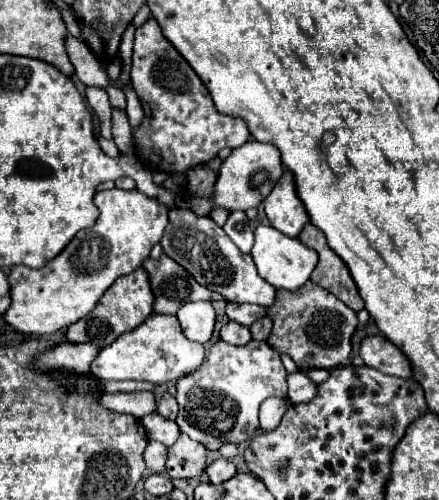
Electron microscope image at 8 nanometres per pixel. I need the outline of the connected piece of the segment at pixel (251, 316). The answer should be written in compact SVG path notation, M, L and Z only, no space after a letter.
M228 302L226 304L226 316L232 320L232 322L238 322L238 324L244 324L244 326L252 326L258 318L266 316L266 308L262 306L256 306L256 304L232 304Z

